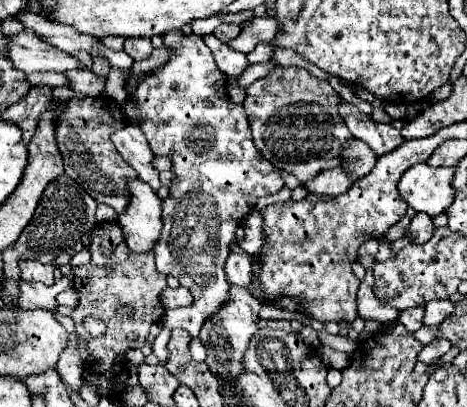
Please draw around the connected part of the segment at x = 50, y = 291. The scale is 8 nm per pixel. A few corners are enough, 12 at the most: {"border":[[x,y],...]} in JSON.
{"border":[[68,277],[52,287],[18,281],[18,307],[56,309],[56,295],[72,285]]}

